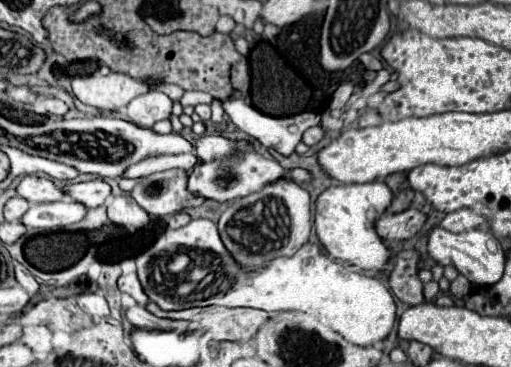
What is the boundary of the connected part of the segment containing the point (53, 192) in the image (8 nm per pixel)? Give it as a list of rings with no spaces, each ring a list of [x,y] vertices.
[[[36,175],[22,177],[16,193],[24,197],[28,203],[50,203],[50,201],[68,201],[68,195],[62,193],[50,179],[42,179]]]

